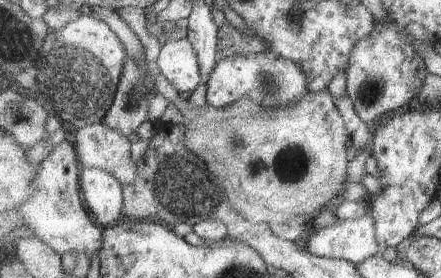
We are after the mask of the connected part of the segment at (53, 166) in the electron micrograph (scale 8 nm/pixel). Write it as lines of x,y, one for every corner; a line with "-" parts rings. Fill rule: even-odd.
73,139
58,144
41,162
40,171
35,179
37,192
24,203
18,213
24,217
36,237
44,240
60,255
77,251
94,257
103,246
103,226
91,215
81,190
82,165

